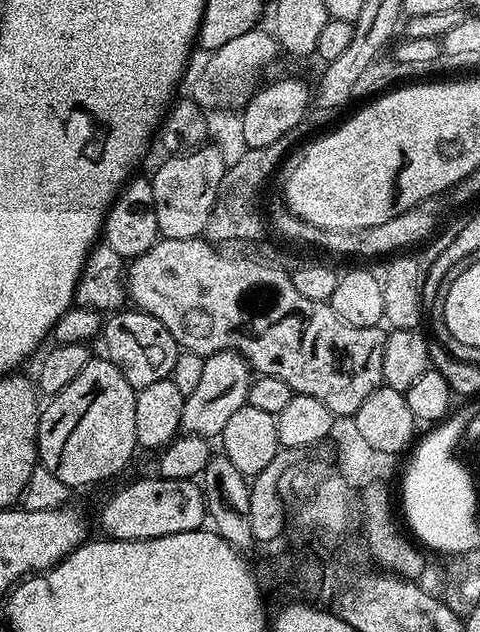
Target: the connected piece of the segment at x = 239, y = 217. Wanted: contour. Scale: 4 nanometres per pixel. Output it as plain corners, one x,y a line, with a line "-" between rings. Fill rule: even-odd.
308,122
298,123
285,136
279,137
271,145
250,147
238,157
237,161
224,170
219,182
218,197
215,208
211,211
204,236
213,243
217,241
255,241
265,231
265,219
257,209
259,195
271,173
292,147
293,143
307,134
311,129

